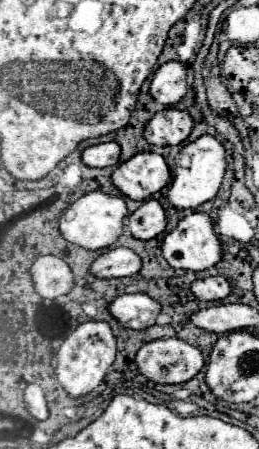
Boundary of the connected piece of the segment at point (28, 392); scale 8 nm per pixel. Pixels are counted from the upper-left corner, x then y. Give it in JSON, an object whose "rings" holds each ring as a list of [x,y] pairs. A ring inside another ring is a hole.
{"rings":[[[28,384],[28,388],[24,390],[24,402],[26,402],[26,410],[36,420],[48,418],[48,402],[46,402],[44,390],[38,384]]]}

